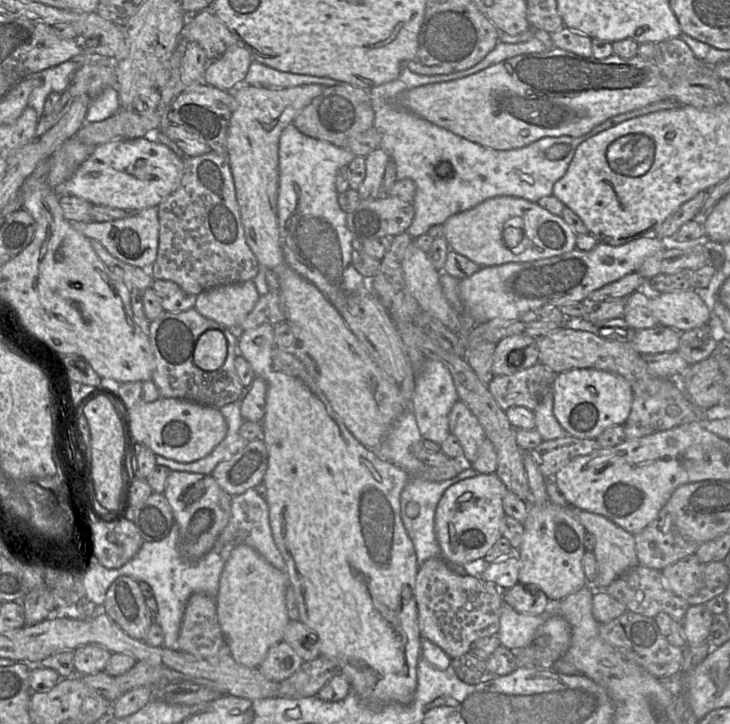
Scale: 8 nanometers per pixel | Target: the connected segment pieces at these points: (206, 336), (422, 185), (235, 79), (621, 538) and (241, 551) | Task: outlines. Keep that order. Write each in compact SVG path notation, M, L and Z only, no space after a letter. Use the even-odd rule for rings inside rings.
M217 329L205 331L197 340L193 350L196 366L205 371L220 368L227 357L227 340Z
M405 66L395 80L373 87L369 91L375 114L374 127L381 135L380 148L385 150L394 161L397 180L410 178L417 185L413 200L415 216L407 229L408 234L414 239L427 233L432 226L443 224L450 216L474 208L490 198L512 196L538 202L542 197L552 195L554 184L565 175L577 147L590 137L639 116L685 106L673 99L664 99L609 118L581 137L567 135L544 137L522 148L496 150L471 142L439 127L413 114L398 103L399 97L412 88L459 78L461 77L456 77L456 74L419 75ZM556 144L568 144L570 151L561 160L548 160L544 152ZM442 162L449 162L452 166L452 173L448 177L437 174L436 169ZM522 173L531 175L534 184L530 185L523 181L520 178Z
M239 44L232 46L208 63L202 82L221 90L230 90L237 83L242 83L251 62L246 48Z
M552 479L546 480L545 488L549 500L561 507L569 509L572 515L583 525L586 532L593 534L596 539L593 549L596 558L596 577L592 583L595 589L605 590L617 577L639 565L634 535L617 526L604 516L570 506Z
M240 544L232 550L221 573L216 604L227 648L238 664L258 668L269 649L283 641L290 620L285 603L288 585L286 572L272 566L252 547Z

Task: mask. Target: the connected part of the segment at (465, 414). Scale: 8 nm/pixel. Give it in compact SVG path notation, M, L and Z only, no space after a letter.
M460 400L452 406L449 415L449 431L455 435L463 448L462 460L472 463L478 449L486 439L485 432L477 417Z

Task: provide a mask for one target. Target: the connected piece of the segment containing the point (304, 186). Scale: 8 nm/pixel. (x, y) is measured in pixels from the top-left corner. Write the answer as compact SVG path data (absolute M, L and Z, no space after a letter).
M294 124L286 126L279 139L279 187L278 187L278 197L277 197L277 217L278 217L278 227L279 227L279 236L280 236L280 245L284 254L286 262L299 273L302 277L309 280L313 283L329 300L329 295L331 292L354 292L360 288L369 287L369 280L372 278L365 278L362 276L352 263L352 250L356 245L356 240L353 234L347 227L345 213L339 203L338 203L338 192L336 190L336 176L338 170L341 167L348 166L350 162L355 158L355 155L348 151L346 148L341 148L333 145L330 142L322 141L309 137L301 133Z

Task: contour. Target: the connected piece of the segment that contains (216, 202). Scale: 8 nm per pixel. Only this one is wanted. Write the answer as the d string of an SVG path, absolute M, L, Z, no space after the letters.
M210 151L199 156L186 156L183 161L183 175L178 188L157 206L159 246L157 258L150 268L151 276L154 280L173 281L183 291L193 295L216 286L253 280L260 264L245 239L228 158Z

